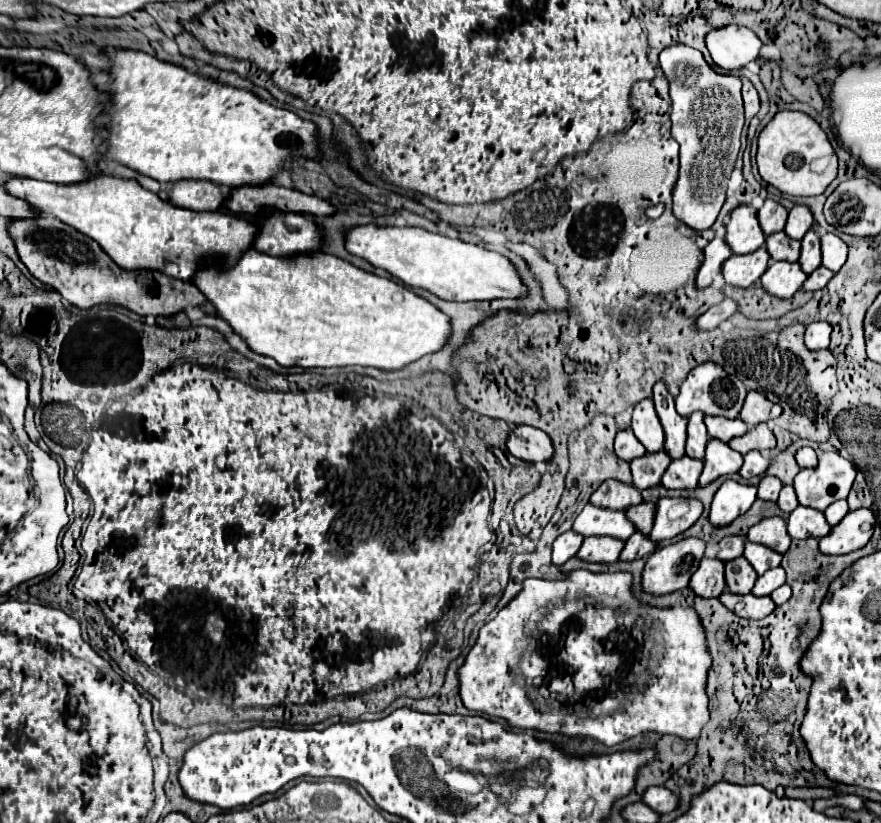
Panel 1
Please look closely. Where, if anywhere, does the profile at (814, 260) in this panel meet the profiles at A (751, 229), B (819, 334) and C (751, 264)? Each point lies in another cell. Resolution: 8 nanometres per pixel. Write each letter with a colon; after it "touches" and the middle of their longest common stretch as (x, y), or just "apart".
A: apart
B: apart
C: apart

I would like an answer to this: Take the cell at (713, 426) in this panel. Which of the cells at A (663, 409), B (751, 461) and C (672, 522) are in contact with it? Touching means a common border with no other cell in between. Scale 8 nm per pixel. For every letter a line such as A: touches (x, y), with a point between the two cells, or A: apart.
A: apart
B: apart
C: apart

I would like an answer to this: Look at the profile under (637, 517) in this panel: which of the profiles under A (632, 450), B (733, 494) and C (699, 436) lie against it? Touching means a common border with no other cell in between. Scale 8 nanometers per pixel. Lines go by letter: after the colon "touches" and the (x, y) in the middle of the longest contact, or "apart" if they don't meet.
A: apart
B: apart
C: apart

